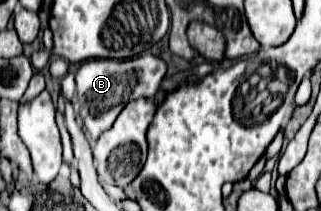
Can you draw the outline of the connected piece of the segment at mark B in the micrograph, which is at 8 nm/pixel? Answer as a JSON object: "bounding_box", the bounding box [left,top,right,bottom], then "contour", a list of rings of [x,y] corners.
{"bounding_box":[75,55,167,139],"contour":[[[143,55],[129,61],[109,61],[109,59],[91,59],[81,63],[75,73],[77,97],[79,97],[79,117],[87,129],[87,133],[97,139],[103,131],[107,131],[125,103],[133,99],[153,99],[161,87],[167,65],[161,57]]]}

